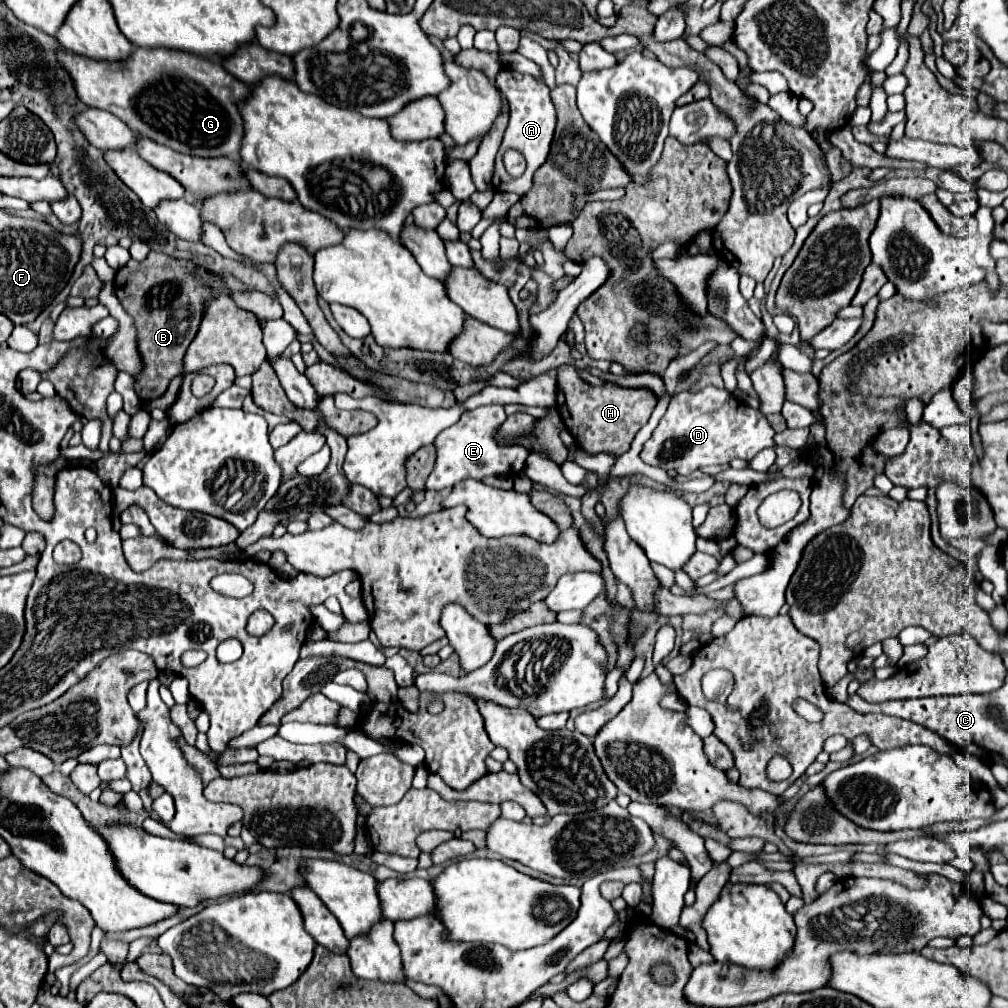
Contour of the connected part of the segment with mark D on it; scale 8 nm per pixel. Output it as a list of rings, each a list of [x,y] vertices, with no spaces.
[[[708,385],[696,393],[682,391],[672,395],[668,411],[660,419],[652,437],[644,443],[640,459],[648,465],[674,469],[678,475],[688,477],[706,465],[726,465],[732,459],[750,461],[766,447],[774,447],[778,451],[778,465],[786,465],[796,457],[792,449],[776,445],[774,429],[760,411],[748,407],[746,403],[742,407],[732,393]]]

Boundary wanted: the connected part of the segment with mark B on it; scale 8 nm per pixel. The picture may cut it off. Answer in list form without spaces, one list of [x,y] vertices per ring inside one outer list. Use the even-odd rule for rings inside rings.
[[[150,251],[146,261],[130,259],[116,271],[116,297],[134,319],[136,327],[142,371],[134,375],[134,389],[142,405],[162,397],[170,379],[180,373],[182,357],[200,325],[202,303],[210,291],[196,283],[196,279],[192,277],[192,269],[188,267],[194,267],[194,263],[188,259],[172,259],[164,253]]]

